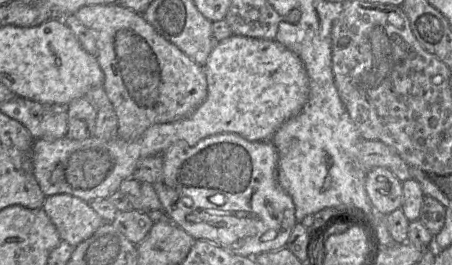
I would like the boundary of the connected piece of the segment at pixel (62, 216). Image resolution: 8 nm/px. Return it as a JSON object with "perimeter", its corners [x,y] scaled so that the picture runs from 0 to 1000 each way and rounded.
{"perimeter":[[[150,732],[102,743],[93,785],[122,849],[135,909],[162,932],[204,891],[232,842],[197,766]]]}

